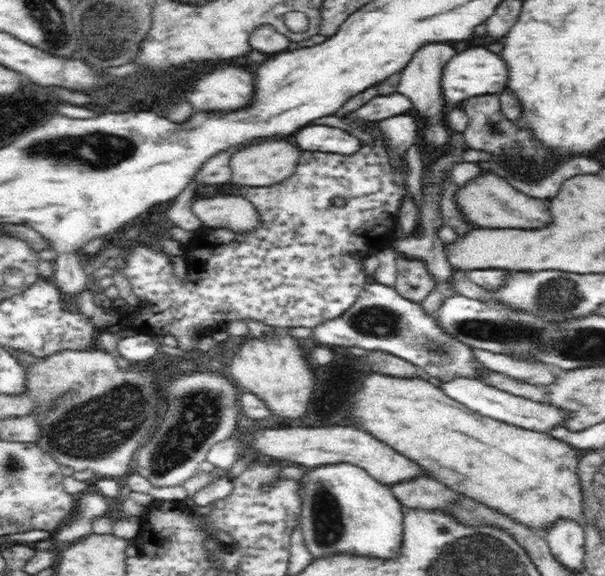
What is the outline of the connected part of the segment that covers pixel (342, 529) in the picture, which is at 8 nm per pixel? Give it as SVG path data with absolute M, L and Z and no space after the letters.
M328 463L307 469L304 474L305 494L302 506L302 534L304 544L312 553L312 558L324 557L326 554L352 553L392 554L401 549L403 533L403 504L393 495L389 485L378 482L368 471L354 463Z

